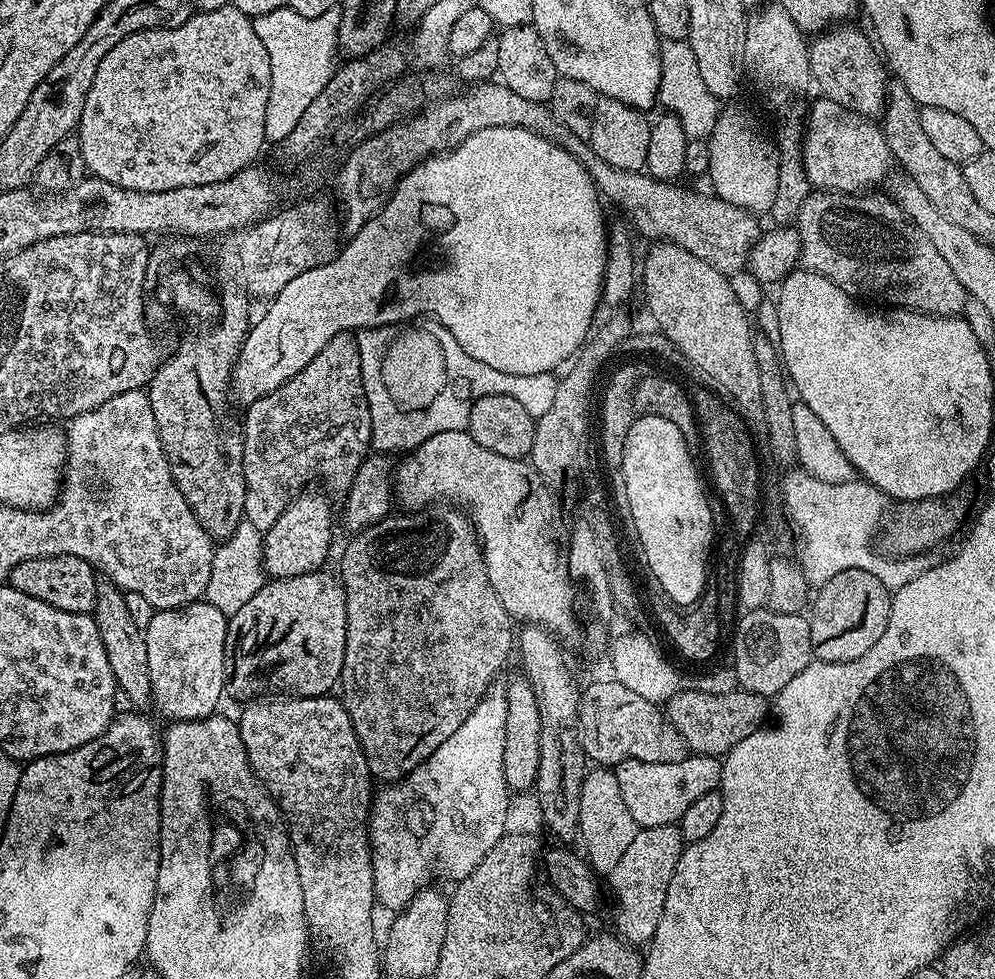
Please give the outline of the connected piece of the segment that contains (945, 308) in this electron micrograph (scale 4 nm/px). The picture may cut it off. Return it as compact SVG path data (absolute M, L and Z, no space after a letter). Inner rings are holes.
M813 191L812 195L806 198L806 202L802 206L794 225L796 231L800 233L800 264L809 272L817 272L826 278L830 278L830 282L834 282L842 290L846 290L848 295L853 298L865 296L868 300L881 300L884 303L881 305L884 306L910 308L913 312L926 312L929 316L960 316L970 297L964 291L962 282L958 282L958 278L954 278L954 270L950 270L950 265L947 264L946 258L942 258L942 254L938 254L938 249L934 247L934 242L930 242L930 238L926 238L926 234L922 234L922 230L915 228L912 221L904 215L904 211L896 205L895 199L888 197L887 200L884 196L872 195L876 194Z

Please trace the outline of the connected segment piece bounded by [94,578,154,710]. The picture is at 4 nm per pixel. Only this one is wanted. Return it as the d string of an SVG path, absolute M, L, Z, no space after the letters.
M104 578L98 583L96 599L96 625L98 634L102 634L102 646L106 646L106 659L110 662L110 670L114 670L116 687L133 704L133 709L144 710L148 703L153 703L152 683L150 682L150 658L144 637L144 629L134 626L130 619L130 610L126 606L124 593Z

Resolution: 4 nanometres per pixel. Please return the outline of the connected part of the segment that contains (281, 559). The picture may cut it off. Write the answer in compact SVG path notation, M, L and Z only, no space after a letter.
M301 490L282 510L278 522L263 533L264 570L269 577L281 580L298 574L321 571L328 560L328 547L332 544L332 504L323 491Z

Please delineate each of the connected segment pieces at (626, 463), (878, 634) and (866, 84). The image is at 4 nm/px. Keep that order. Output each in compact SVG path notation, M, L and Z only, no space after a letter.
M637 416L630 426L630 434L626 434L621 470L630 516L636 516L636 528L643 536L647 558L652 560L651 567L660 576L662 590L676 606L695 605L710 580L710 566L708 570L706 560L708 547L712 544L712 508L708 505L708 496L704 493L704 484L696 473L692 456L694 452L686 446L684 431L674 426L674 422L666 422L666 418Z
M842 570L842 574L834 574L834 578L815 593L810 604L808 625L813 657L835 664L862 658L862 654L882 638L891 605L890 589L882 586L874 574L866 574L866 570Z
M848 22L832 26L809 43L808 57L812 80L821 88L823 99L838 102L868 120L879 121L884 115L888 76L886 64L871 35L863 36Z

